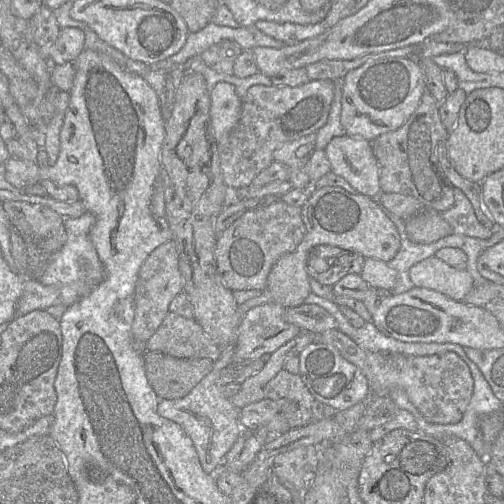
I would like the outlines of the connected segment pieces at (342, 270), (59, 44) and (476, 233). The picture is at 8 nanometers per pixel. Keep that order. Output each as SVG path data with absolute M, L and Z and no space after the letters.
M326 244L317 245L308 254L307 271L321 284L333 287L348 274L361 274L365 259L358 252Z
M76 27L61 28L49 52L51 65L73 62L84 49L85 34Z
M454 187L454 205L442 217L451 225L453 232L459 235L488 239L493 231L479 222L473 206L462 190Z

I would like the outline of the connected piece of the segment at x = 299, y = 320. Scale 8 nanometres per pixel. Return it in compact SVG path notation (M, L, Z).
M303 303L297 307L287 308L285 320L299 327L302 331L310 333L337 329L336 319L317 304Z

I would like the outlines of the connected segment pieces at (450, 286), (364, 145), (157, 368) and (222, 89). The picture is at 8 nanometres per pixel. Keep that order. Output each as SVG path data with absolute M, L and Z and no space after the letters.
M436 256L416 263L409 272L416 287L435 290L455 301L463 301L474 287L473 278L466 269L456 269Z
M345 134L334 137L325 153L334 174L347 180L358 193L378 198L382 191L379 166L370 141Z
M145 351L146 376L159 399L186 396L213 368L209 358L180 359L156 351Z
M219 82L210 90L211 106L210 119L213 137L217 144L225 142L231 131L237 125L241 115L241 98L236 94L234 85L228 82Z

